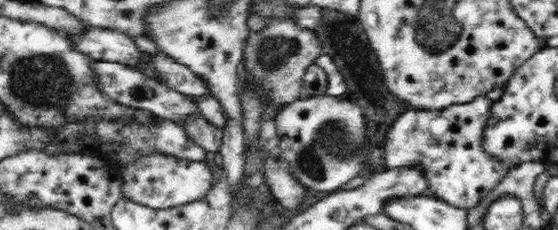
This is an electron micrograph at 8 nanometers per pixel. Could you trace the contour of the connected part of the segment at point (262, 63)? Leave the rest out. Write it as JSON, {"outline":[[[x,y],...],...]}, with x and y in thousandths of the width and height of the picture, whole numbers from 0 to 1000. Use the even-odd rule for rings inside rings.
{"outline":[[[482,74],[478,113],[464,135],[446,135],[432,287],[443,291],[457,374],[478,413],[496,465],[543,426],[545,326],[552,291],[566,278],[581,222],[565,135],[532,113],[525,74]]]}

